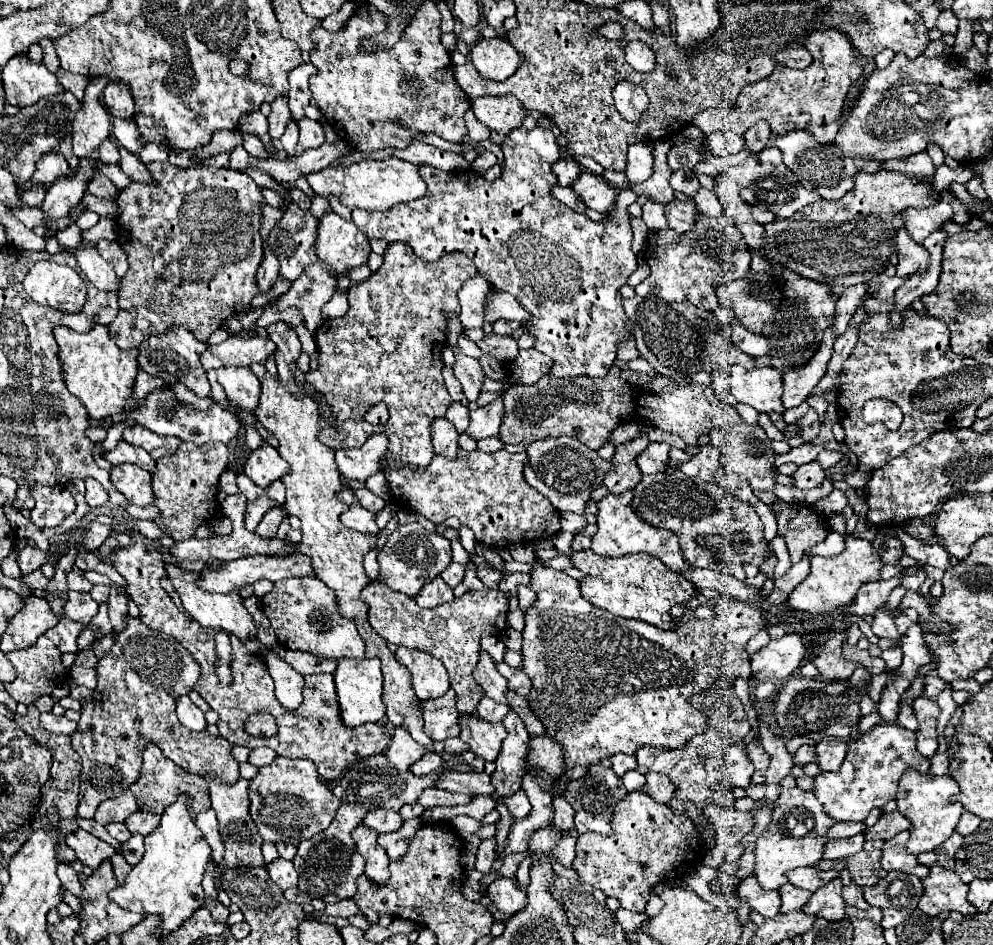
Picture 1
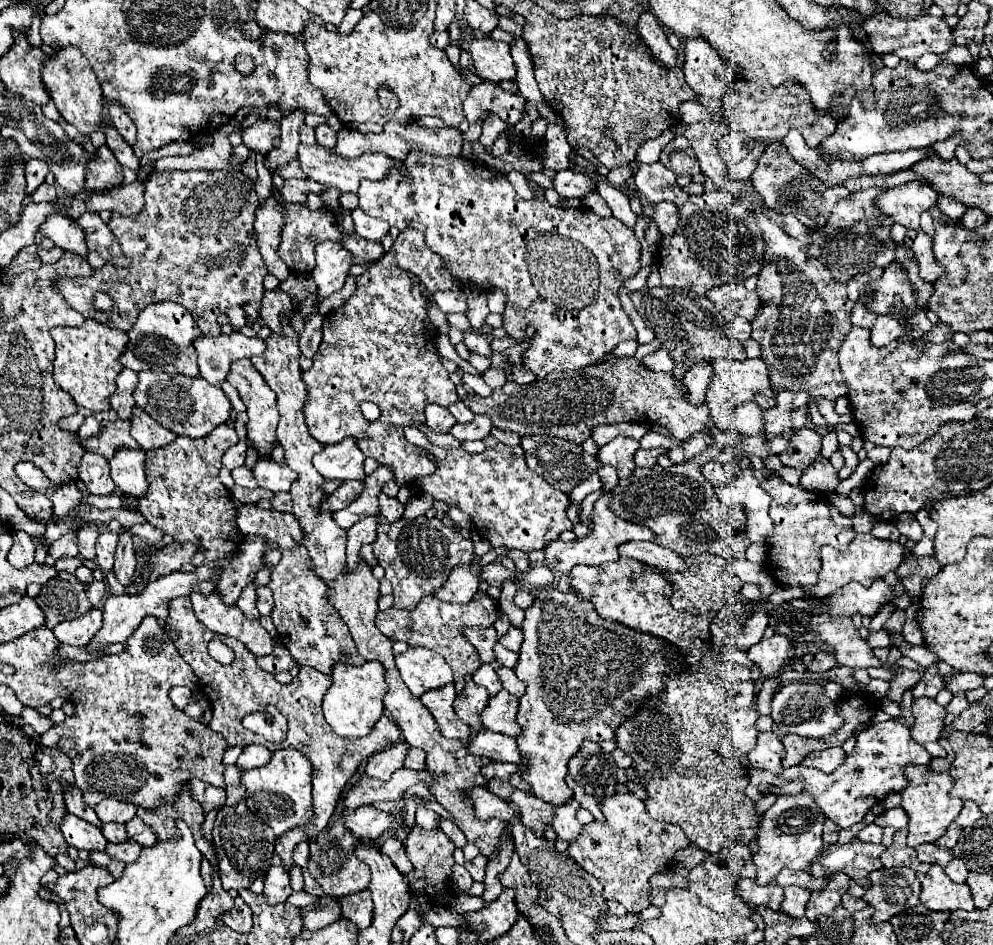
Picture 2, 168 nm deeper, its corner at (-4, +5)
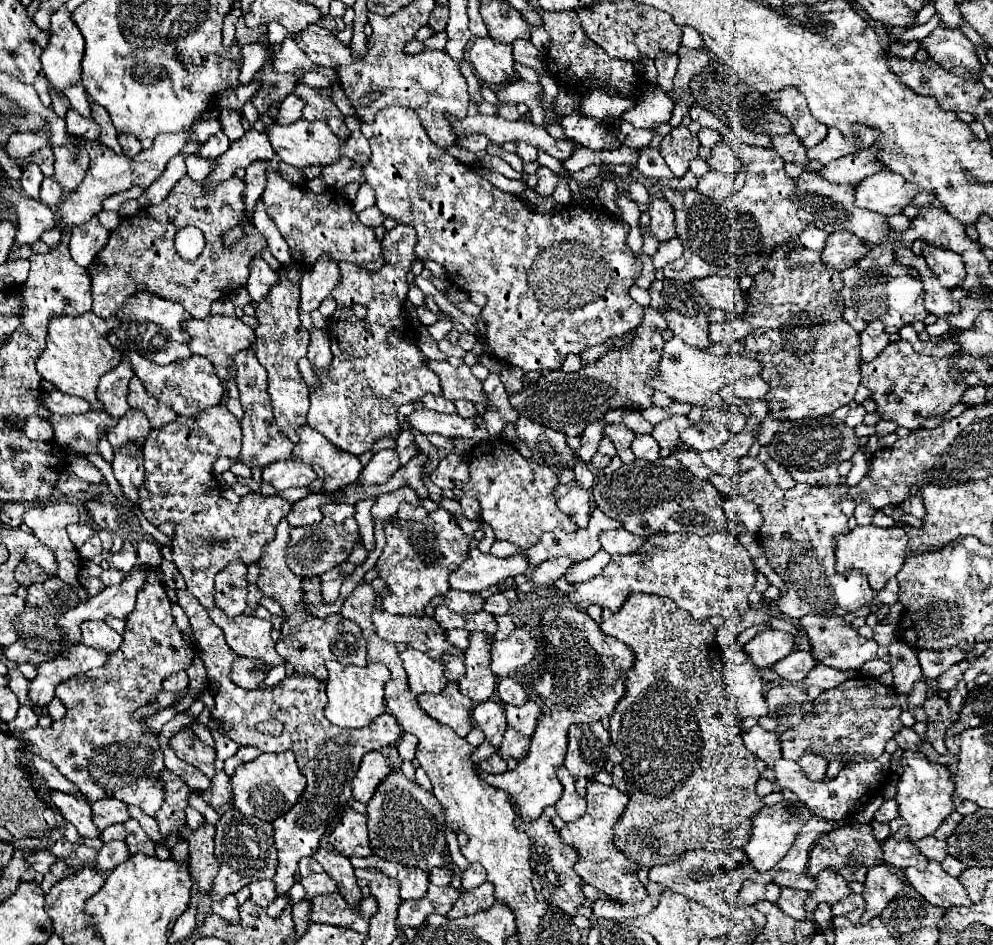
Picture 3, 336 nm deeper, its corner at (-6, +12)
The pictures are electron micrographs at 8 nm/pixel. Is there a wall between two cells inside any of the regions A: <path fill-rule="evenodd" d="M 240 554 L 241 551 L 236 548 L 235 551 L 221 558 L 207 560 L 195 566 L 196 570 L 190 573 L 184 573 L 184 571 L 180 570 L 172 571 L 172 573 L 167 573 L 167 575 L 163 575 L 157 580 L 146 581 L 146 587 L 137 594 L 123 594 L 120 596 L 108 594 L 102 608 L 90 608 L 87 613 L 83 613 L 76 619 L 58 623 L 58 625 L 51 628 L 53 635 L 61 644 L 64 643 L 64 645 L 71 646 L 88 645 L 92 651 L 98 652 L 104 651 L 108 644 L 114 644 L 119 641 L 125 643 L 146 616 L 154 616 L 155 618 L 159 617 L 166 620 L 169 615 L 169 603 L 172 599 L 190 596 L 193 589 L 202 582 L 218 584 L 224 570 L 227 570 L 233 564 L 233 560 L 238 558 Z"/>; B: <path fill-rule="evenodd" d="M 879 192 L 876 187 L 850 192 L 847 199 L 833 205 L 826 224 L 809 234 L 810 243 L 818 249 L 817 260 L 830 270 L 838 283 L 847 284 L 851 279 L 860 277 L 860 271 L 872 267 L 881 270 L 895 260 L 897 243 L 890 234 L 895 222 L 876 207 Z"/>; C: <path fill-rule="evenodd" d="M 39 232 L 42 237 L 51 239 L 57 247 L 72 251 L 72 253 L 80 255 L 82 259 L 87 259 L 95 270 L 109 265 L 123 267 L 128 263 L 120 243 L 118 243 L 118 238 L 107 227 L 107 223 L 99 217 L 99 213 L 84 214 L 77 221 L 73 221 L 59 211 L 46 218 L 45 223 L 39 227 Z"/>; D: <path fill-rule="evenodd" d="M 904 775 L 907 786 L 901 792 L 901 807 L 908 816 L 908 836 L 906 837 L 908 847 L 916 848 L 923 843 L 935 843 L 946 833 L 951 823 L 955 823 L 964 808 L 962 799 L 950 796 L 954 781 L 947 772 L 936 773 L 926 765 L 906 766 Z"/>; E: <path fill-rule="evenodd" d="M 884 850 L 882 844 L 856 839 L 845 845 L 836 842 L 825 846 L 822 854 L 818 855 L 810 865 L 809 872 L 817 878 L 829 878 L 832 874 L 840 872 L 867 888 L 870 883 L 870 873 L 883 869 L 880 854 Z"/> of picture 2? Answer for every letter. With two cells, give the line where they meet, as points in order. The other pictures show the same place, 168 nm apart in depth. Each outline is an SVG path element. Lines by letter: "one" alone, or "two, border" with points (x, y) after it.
A: two, border (102, 608), (101, 626), (87, 644)
B: one
C: two, border (77, 221), (85, 235), (87, 258)
D: one
E: one

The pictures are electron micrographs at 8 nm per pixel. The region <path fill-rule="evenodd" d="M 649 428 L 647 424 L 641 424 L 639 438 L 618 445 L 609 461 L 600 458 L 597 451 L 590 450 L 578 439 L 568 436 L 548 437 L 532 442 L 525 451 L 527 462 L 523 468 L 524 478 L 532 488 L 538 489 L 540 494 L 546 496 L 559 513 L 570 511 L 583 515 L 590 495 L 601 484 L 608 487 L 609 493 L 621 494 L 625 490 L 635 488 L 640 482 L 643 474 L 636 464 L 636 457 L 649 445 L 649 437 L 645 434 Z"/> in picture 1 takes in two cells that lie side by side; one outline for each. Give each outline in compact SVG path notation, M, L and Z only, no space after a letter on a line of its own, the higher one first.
M641 424L639 438L616 447L614 455L609 460L612 466L609 472L606 472L606 477L603 480L609 493L621 494L625 490L633 489L642 479L643 474L636 464L636 457L649 445L649 437L645 434L649 428L649 425Z
M568 436L532 442L526 447L525 454L527 462L523 474L526 482L546 496L559 513L570 511L583 515L590 495L603 484L606 472L612 466L611 462L600 458L597 451L590 450L586 444Z

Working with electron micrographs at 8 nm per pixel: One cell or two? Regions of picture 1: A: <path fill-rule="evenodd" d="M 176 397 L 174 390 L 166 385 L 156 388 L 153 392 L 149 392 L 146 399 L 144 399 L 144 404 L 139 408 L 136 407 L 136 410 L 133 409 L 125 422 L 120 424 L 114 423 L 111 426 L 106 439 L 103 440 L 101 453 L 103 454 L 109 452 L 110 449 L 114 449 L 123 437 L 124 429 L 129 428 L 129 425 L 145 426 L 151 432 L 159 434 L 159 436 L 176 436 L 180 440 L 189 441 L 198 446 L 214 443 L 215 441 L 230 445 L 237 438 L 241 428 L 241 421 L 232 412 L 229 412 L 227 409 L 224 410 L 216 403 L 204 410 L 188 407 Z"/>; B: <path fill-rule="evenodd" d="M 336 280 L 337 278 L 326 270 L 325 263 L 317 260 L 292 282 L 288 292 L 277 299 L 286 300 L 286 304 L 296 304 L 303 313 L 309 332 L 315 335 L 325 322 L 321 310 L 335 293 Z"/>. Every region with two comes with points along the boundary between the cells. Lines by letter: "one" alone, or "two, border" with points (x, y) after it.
A: one
B: one

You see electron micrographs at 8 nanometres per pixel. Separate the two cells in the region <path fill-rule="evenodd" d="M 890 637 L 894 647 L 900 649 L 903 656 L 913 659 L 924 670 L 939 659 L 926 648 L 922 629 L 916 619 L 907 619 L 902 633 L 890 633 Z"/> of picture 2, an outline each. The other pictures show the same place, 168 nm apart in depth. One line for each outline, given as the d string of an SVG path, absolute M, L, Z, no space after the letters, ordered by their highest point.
M907 619L902 629L902 634L905 635L905 639L912 645L925 646L922 629L916 619Z
M890 633L890 637L894 647L900 649L900 653L902 653L903 656L913 659L913 661L916 661L924 670L933 666L935 661L939 659L939 657L935 656L934 652L929 651L926 646L910 644L902 633Z

